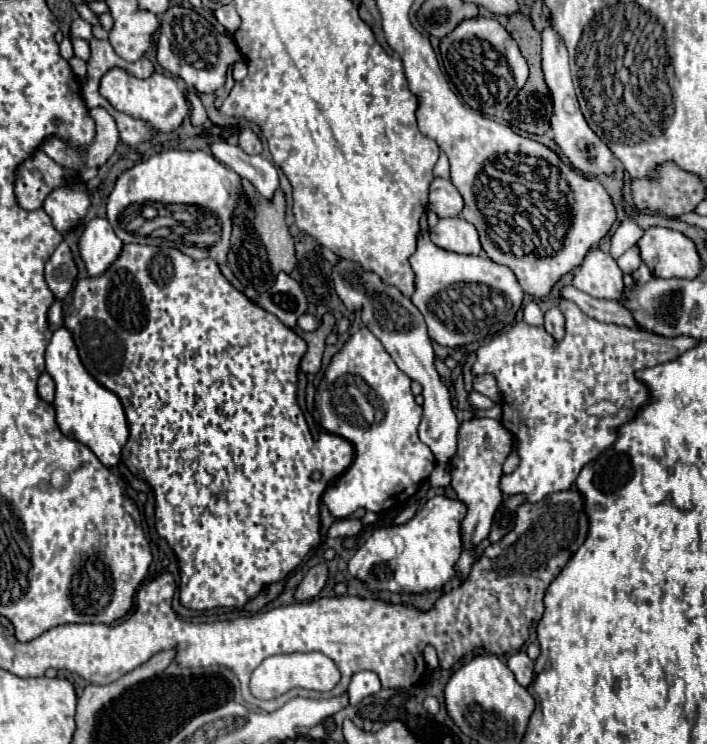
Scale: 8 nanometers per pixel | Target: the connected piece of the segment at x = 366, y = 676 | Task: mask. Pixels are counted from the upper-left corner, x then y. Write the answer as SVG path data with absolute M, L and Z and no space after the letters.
M360 671L352 677L350 687L348 687L348 697L350 705L358 705L362 699L374 695L380 691L380 679L372 671Z

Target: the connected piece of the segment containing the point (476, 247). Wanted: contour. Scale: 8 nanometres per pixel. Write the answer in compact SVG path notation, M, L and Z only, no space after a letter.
M462 217L438 219L438 223L430 229L430 239L438 247L454 253L480 255L482 251L474 225L464 221Z

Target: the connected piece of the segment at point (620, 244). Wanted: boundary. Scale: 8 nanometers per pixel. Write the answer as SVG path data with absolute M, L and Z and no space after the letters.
M622 221L616 233L612 235L612 245L610 245L610 255L618 259L624 251L628 251L640 237L644 235L644 229L638 227L634 221Z

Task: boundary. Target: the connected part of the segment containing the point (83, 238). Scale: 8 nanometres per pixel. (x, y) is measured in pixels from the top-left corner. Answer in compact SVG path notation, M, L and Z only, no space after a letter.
M92 219L84 227L78 227L76 231L80 255L86 263L88 275L98 277L104 273L120 255L124 243L116 237L112 225L106 219Z

